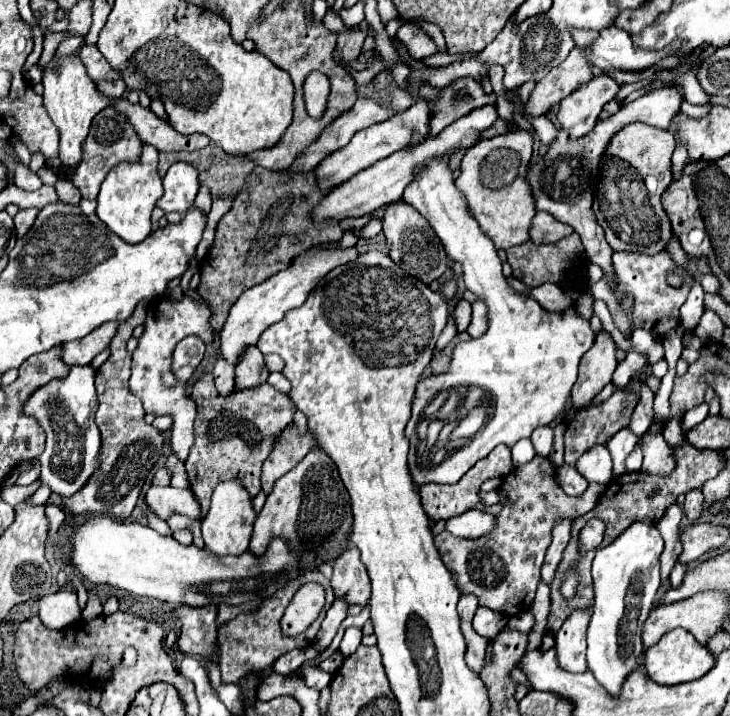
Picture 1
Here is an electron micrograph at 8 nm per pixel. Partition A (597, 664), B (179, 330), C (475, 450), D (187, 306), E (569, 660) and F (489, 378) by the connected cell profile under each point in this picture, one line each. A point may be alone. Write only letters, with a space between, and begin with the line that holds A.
A
B D
C F
E

